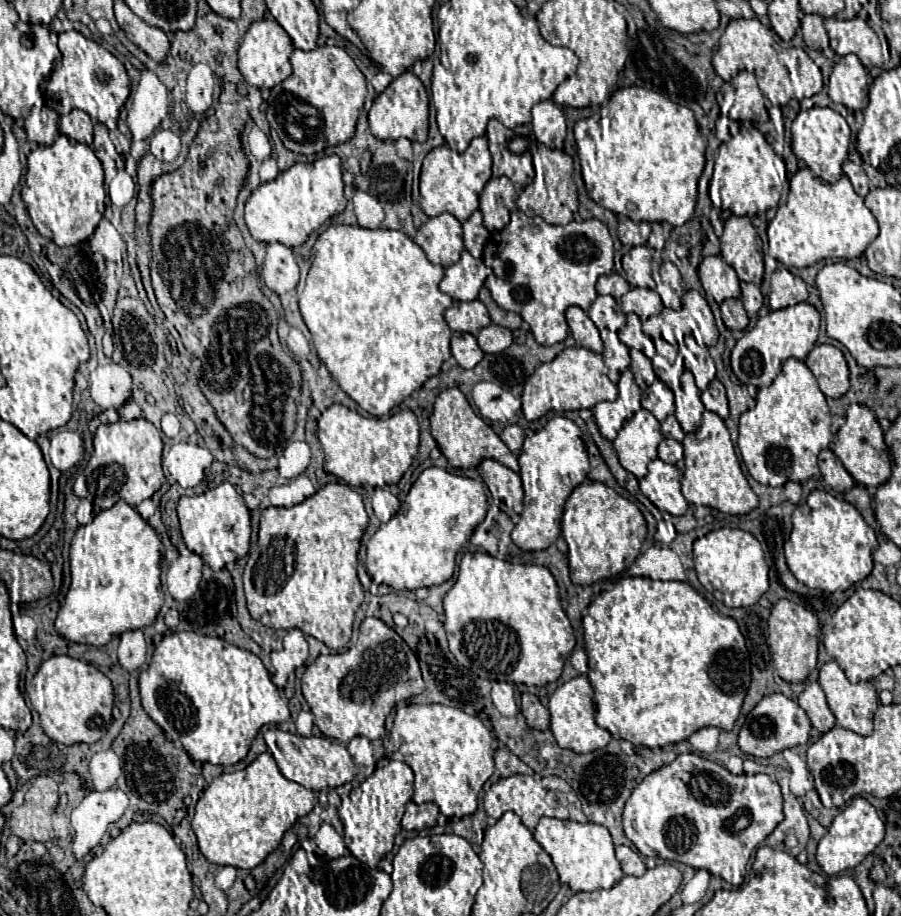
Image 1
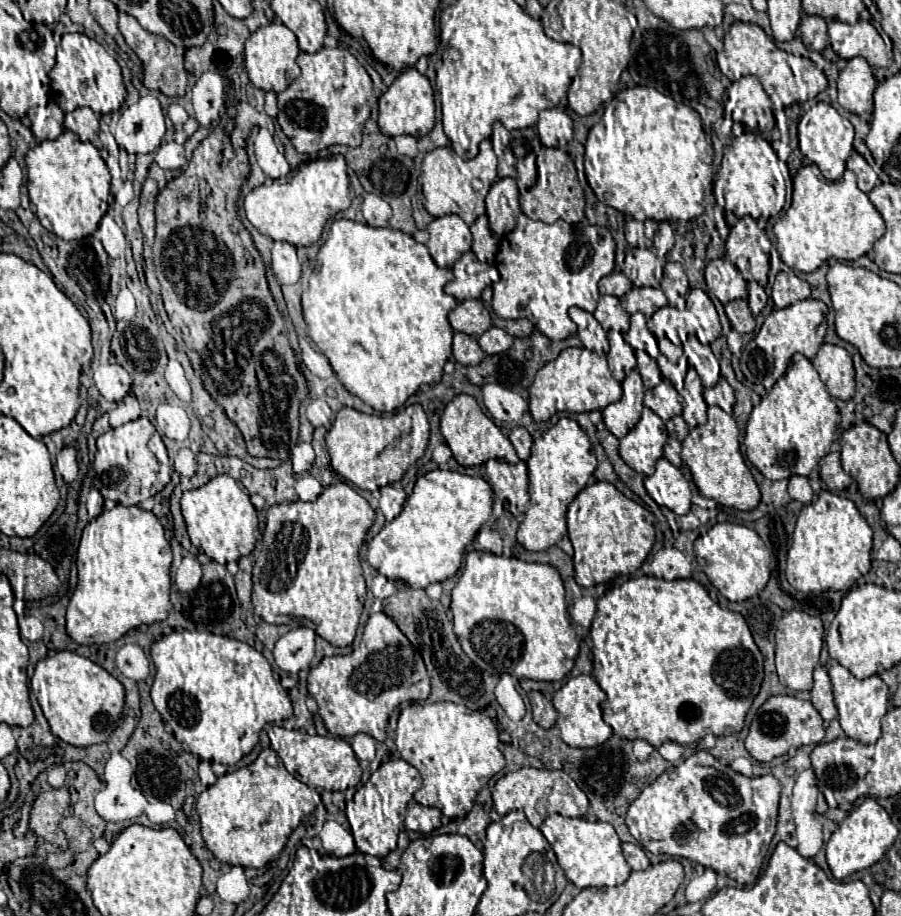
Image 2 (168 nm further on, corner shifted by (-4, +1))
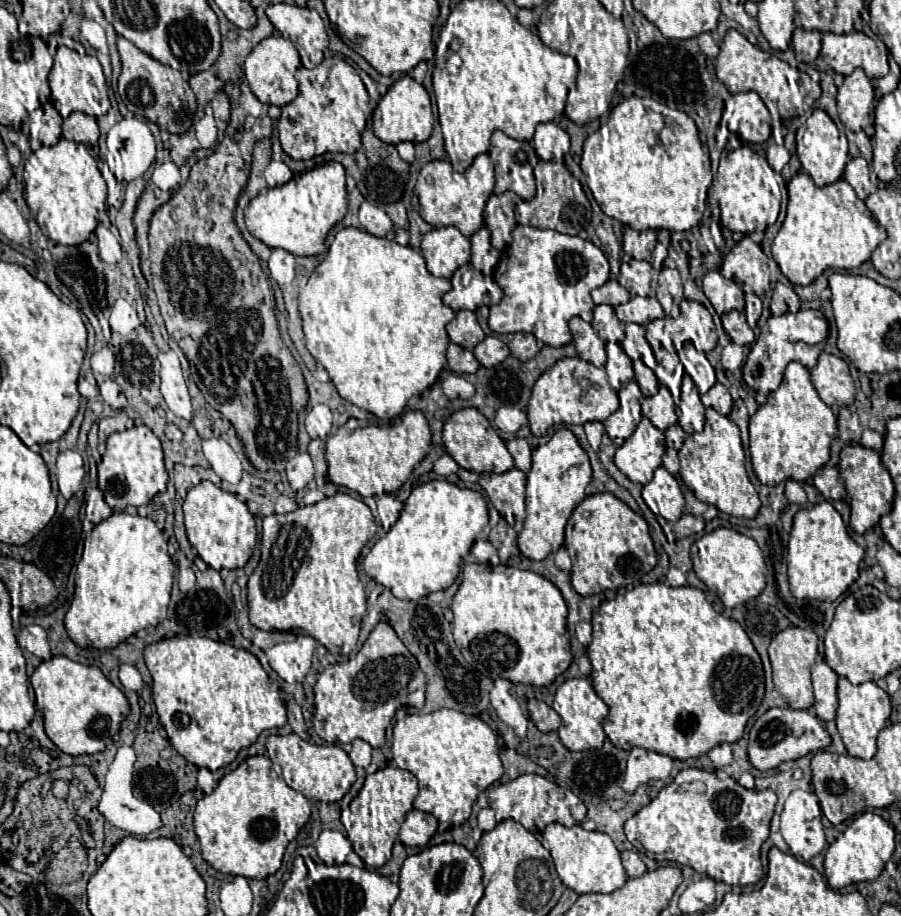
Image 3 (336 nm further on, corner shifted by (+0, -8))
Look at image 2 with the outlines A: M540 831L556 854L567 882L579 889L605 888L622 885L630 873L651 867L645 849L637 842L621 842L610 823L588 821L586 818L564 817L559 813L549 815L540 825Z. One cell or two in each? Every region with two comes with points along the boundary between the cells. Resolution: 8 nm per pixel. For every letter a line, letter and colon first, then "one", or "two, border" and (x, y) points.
A: two, border (621, 842), (620, 846), (623, 857), (633, 869)

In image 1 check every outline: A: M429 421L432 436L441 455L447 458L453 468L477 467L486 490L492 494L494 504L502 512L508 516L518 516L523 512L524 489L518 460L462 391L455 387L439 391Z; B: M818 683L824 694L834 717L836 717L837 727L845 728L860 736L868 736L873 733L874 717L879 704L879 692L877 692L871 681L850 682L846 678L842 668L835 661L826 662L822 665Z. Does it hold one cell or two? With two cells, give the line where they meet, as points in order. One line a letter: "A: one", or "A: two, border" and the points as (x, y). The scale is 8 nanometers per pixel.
A: two, border (476, 466), (484, 459), (490, 458), (518, 472)
B: one

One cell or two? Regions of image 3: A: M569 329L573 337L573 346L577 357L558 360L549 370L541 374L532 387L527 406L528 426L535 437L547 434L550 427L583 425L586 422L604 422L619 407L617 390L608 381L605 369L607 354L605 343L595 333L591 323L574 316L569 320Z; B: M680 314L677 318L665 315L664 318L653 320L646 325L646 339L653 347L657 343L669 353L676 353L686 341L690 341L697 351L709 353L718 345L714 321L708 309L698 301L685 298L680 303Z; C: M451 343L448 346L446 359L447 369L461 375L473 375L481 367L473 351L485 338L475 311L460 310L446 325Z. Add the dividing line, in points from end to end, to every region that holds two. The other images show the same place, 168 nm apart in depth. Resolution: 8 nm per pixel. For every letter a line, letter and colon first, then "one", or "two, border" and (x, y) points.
A: two, border (577, 357), (586, 359), (597, 367), (604, 367)
B: one
C: two, border (451, 343), (457, 343), (472, 351)

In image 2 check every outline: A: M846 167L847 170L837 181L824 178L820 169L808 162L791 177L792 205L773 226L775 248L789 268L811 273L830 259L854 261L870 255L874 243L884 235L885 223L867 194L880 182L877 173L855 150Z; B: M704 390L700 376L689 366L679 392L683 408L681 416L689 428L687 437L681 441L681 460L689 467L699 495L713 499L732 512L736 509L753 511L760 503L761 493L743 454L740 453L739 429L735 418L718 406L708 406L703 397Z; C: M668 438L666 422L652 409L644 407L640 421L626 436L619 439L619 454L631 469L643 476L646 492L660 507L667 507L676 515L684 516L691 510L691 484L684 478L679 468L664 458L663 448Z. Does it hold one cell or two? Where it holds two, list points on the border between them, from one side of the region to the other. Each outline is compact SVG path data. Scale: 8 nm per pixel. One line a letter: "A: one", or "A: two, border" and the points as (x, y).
A: two, border (847, 170), (855, 177), (856, 185), (866, 194)
B: two, border (709, 406), (706, 409), (705, 421), (689, 429)
C: two, border (663, 456), (654, 464), (653, 472), (643, 476)

